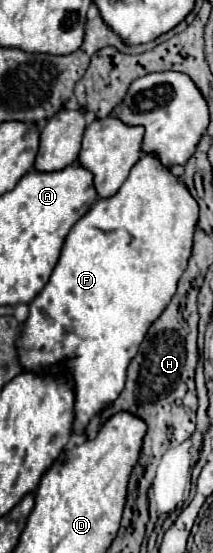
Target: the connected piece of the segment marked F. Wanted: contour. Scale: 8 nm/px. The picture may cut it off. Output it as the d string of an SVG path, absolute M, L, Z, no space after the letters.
M145 153L121 189L109 199L99 199L69 231L51 279L29 305L37 305L69 341L77 341L77 349L73 349L73 357L69 357L69 373L65 373L73 379L75 393L73 431L85 429L97 413L111 407L125 387L129 361L135 357L149 325L163 313L165 305L169 305L177 281L185 271L193 247L197 209L197 201L193 201L185 185L181 185L169 169L161 167L157 157Z

